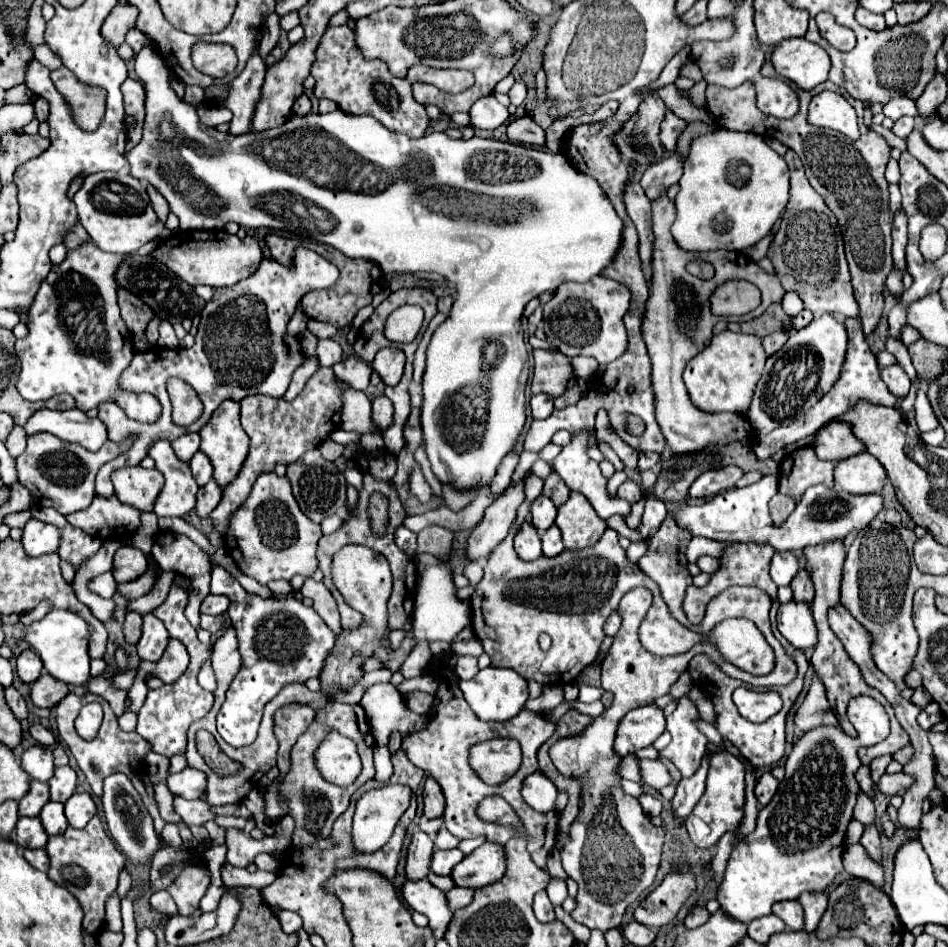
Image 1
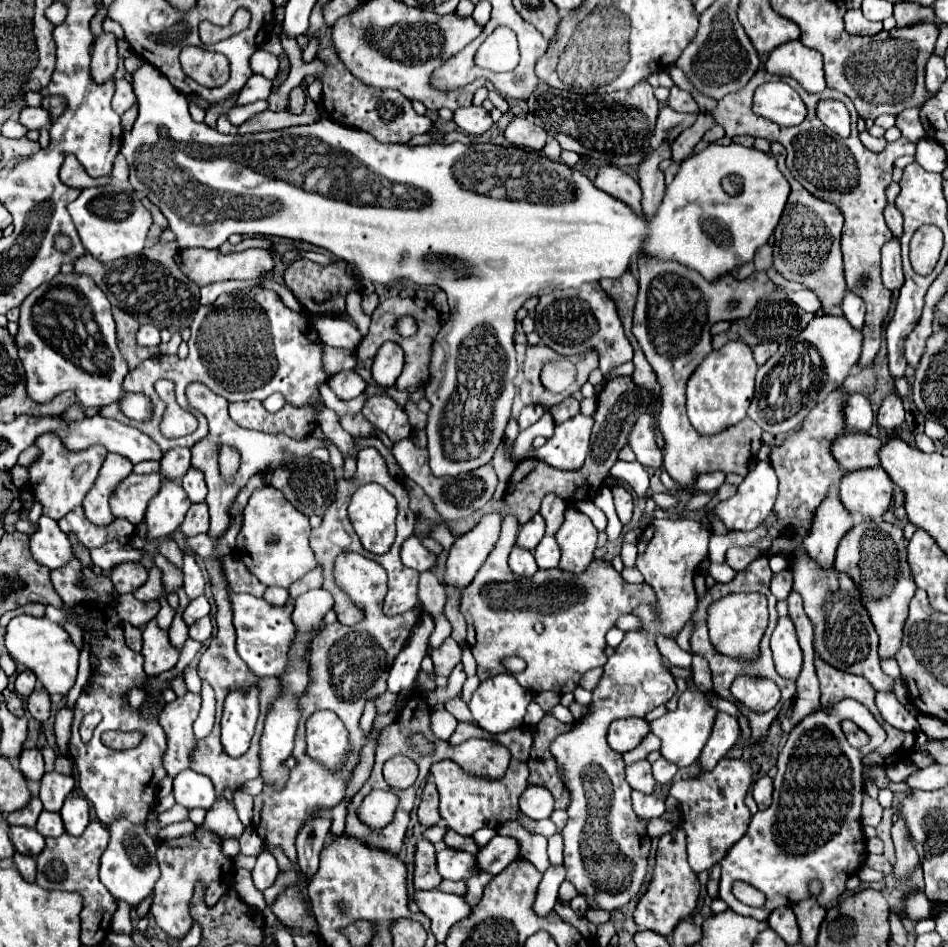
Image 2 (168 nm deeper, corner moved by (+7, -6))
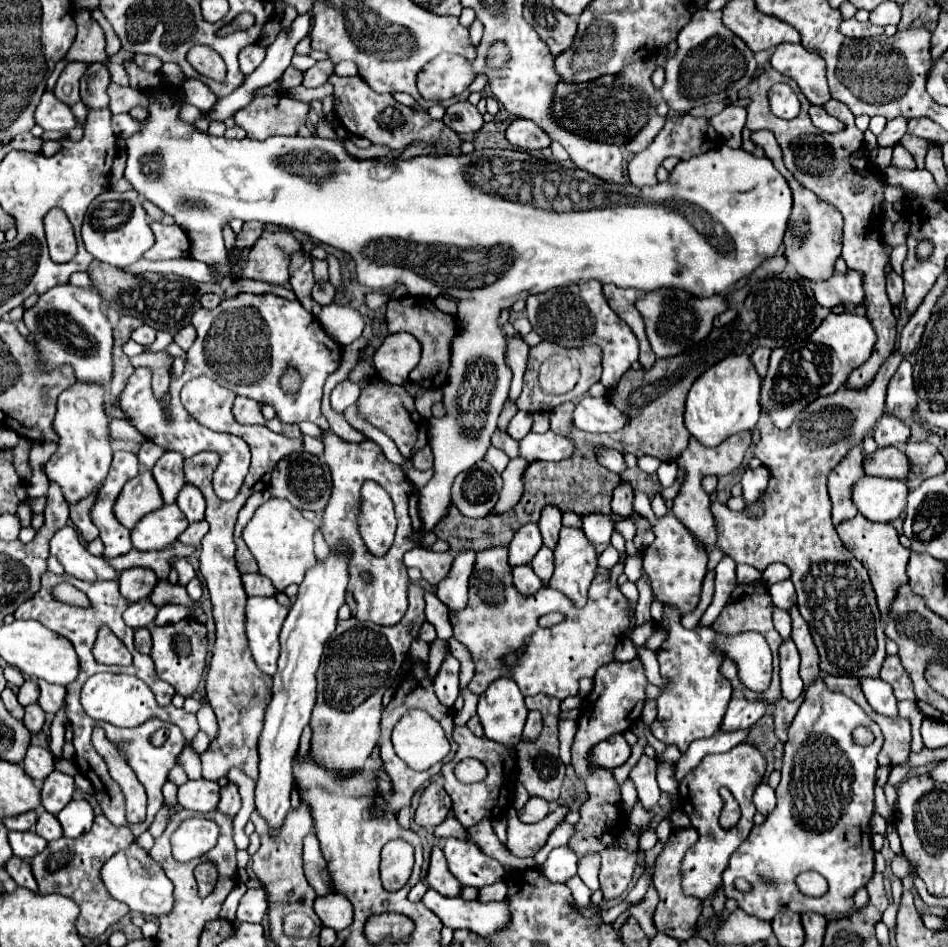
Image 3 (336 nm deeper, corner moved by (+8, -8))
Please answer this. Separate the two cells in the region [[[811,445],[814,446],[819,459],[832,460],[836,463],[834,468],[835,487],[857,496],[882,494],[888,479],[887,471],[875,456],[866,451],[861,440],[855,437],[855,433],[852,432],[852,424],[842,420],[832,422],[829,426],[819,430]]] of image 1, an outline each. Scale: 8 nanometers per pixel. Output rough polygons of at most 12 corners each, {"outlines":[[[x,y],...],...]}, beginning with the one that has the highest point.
{"outlines":[[[842,420],[820,429],[811,445],[835,463],[866,452]],[[867,451],[837,462],[835,487],[881,495],[885,467]]]}

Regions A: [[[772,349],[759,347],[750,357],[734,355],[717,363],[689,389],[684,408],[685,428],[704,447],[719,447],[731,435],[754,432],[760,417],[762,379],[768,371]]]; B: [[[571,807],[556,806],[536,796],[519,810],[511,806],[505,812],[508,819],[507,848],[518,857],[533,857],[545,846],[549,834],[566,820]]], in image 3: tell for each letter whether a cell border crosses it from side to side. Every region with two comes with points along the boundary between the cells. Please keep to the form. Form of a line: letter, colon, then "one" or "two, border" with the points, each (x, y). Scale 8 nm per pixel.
A: two, border (750, 357), (751, 365), (762, 378)
B: two, border (552, 807), (540, 820), (533, 823), (525, 823), (521, 820), (517, 816), (518, 811)

